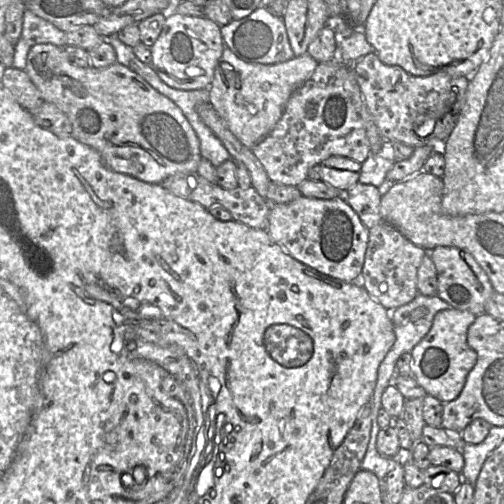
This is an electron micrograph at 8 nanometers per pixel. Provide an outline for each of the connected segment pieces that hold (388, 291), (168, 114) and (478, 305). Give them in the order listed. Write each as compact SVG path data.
M382 221L369 229L360 284L369 295L388 311L406 305L418 294L418 268L426 251L405 238L394 226Z
M42 43L36 44L30 48L24 70L28 74L33 84L36 86L43 101L53 103L66 114L72 125L72 137L96 150L100 154L103 164L108 169L117 173L127 174L151 184L161 184L166 178L176 174L197 172L199 163L202 159L200 142L194 129L184 116L182 110L174 102L154 89L140 75L128 67L118 62L103 68L94 68L91 66L86 68L78 67L70 62L64 47L59 47L50 43Z
M437 246L429 253L437 271L437 295L452 308L469 311L476 316L485 313L487 300L494 289L487 274L474 257L469 252L449 246Z

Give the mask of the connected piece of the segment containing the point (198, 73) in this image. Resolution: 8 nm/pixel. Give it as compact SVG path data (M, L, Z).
M172 4L161 11L166 18L159 37L151 46L151 66L173 88L209 89L224 48L221 26L205 16L182 15L171 11L171 8Z

